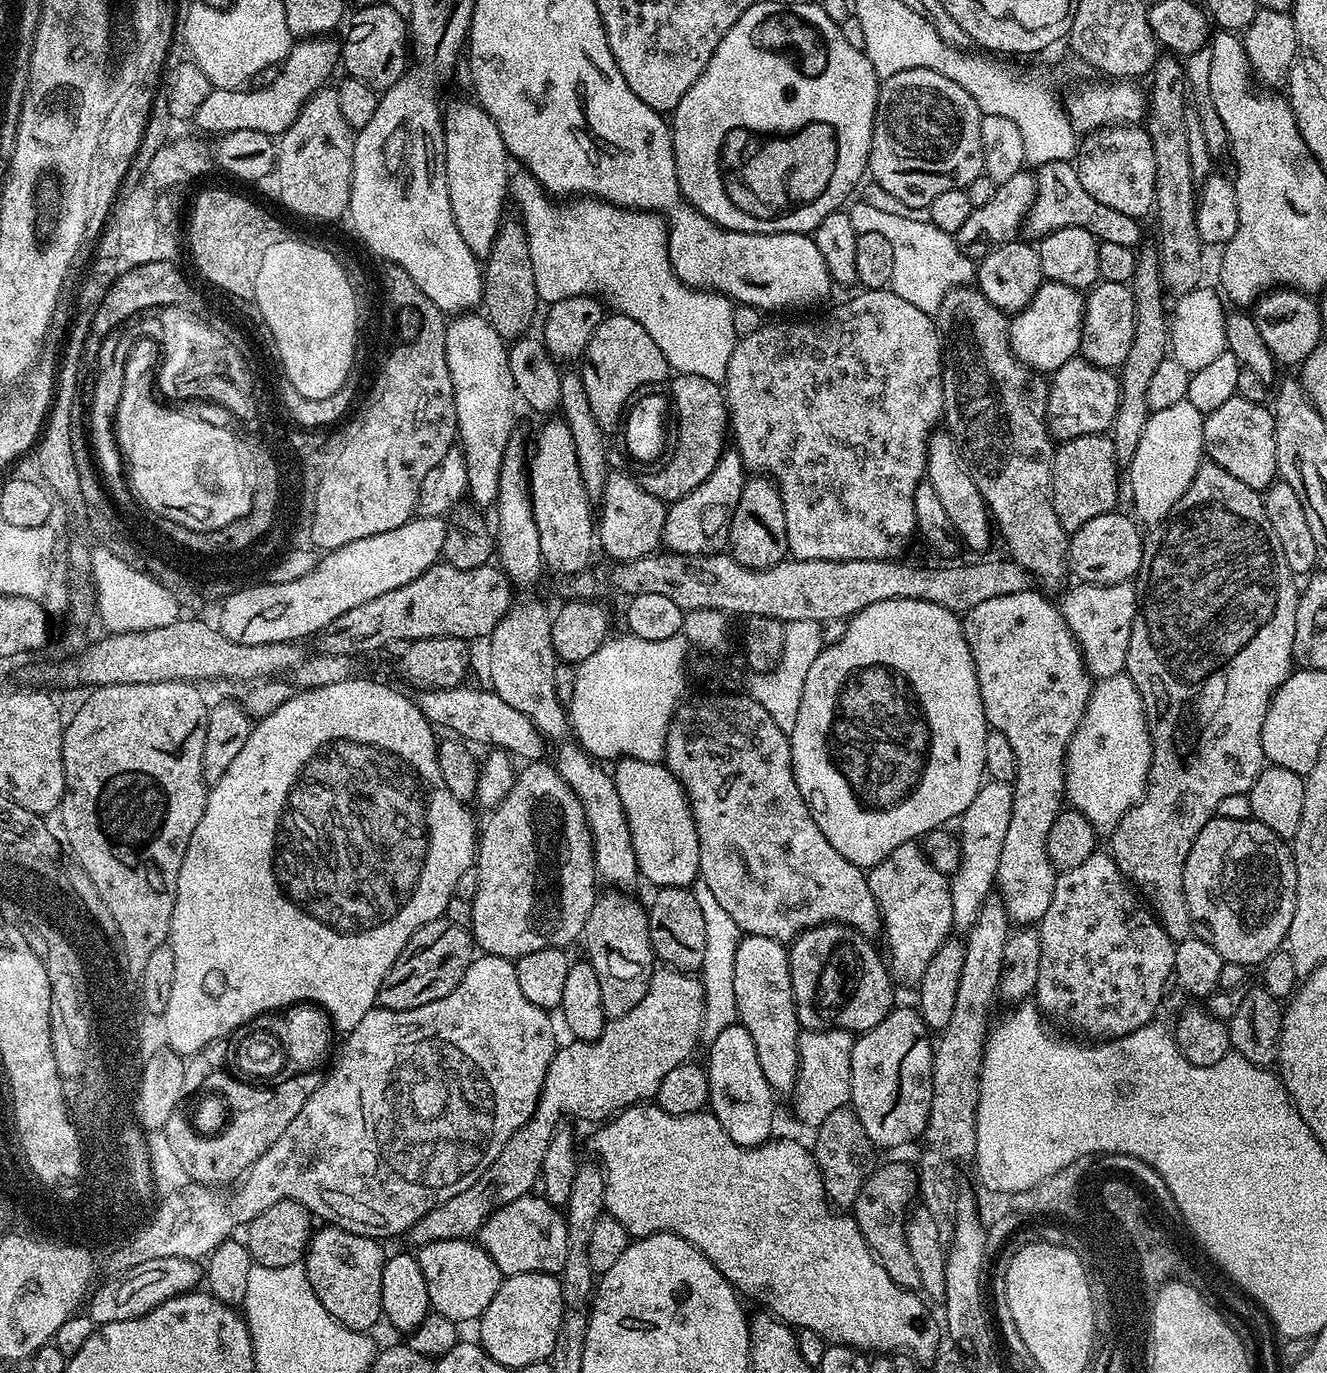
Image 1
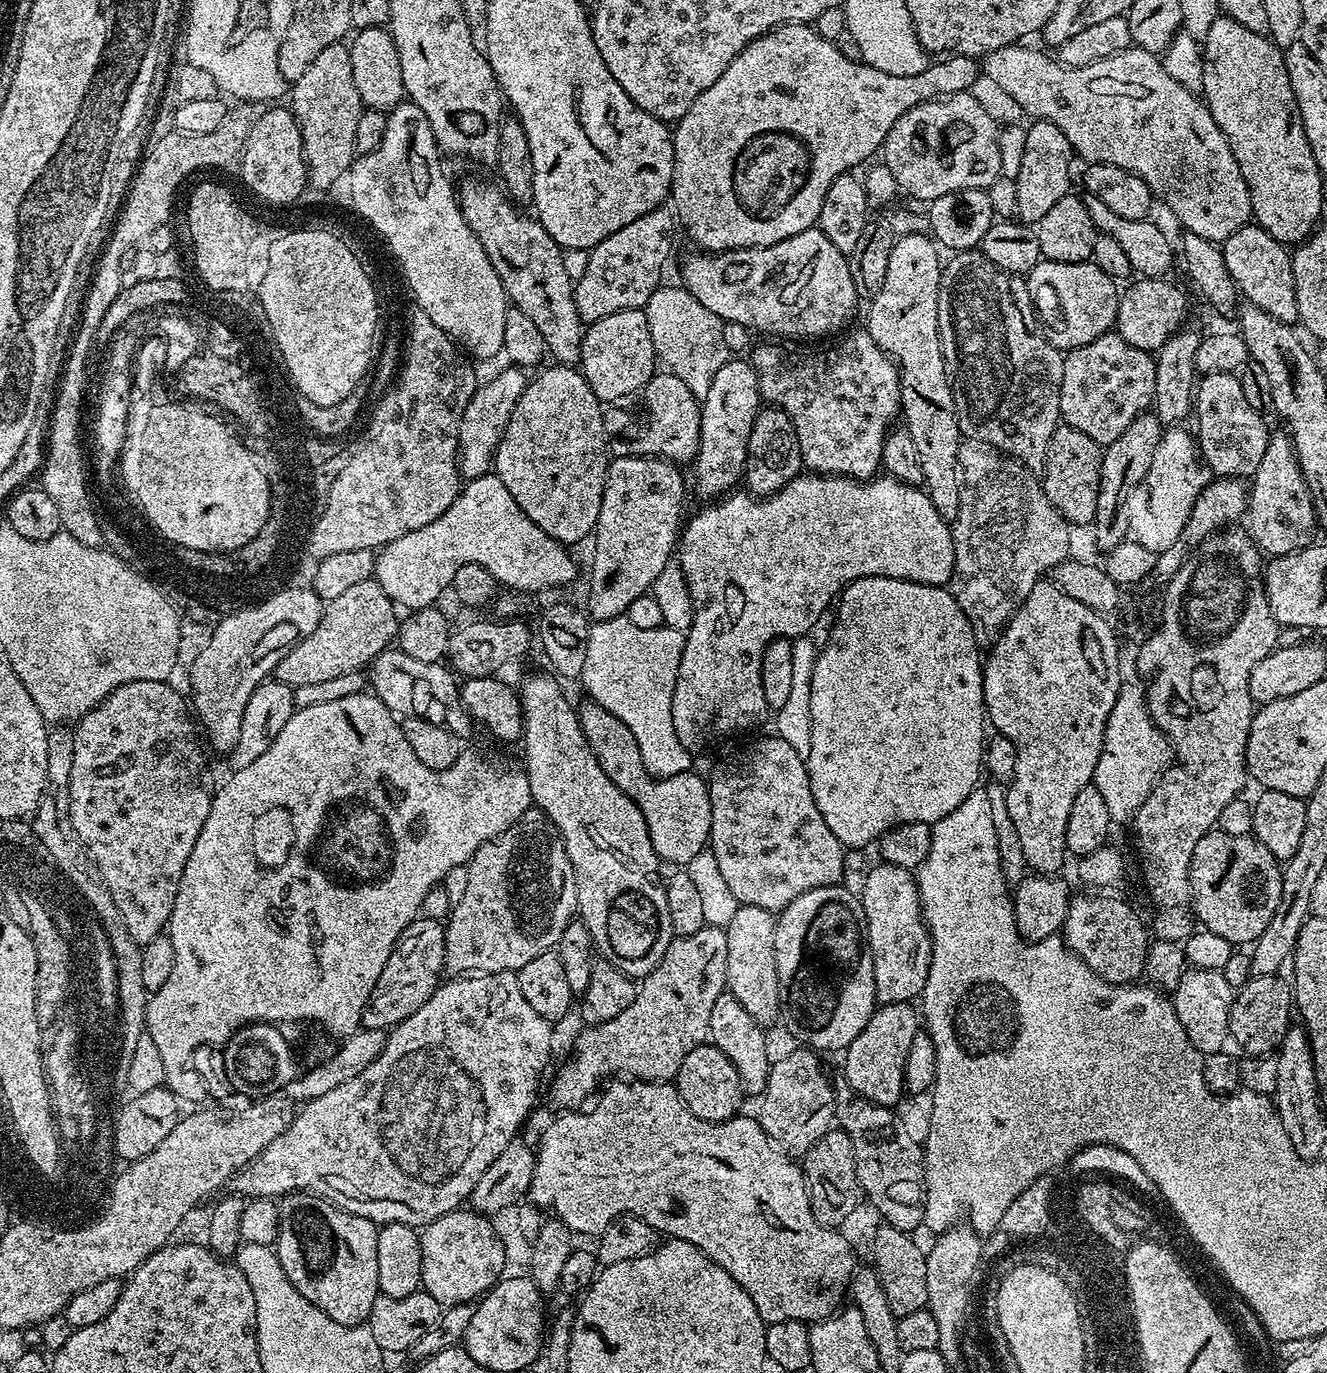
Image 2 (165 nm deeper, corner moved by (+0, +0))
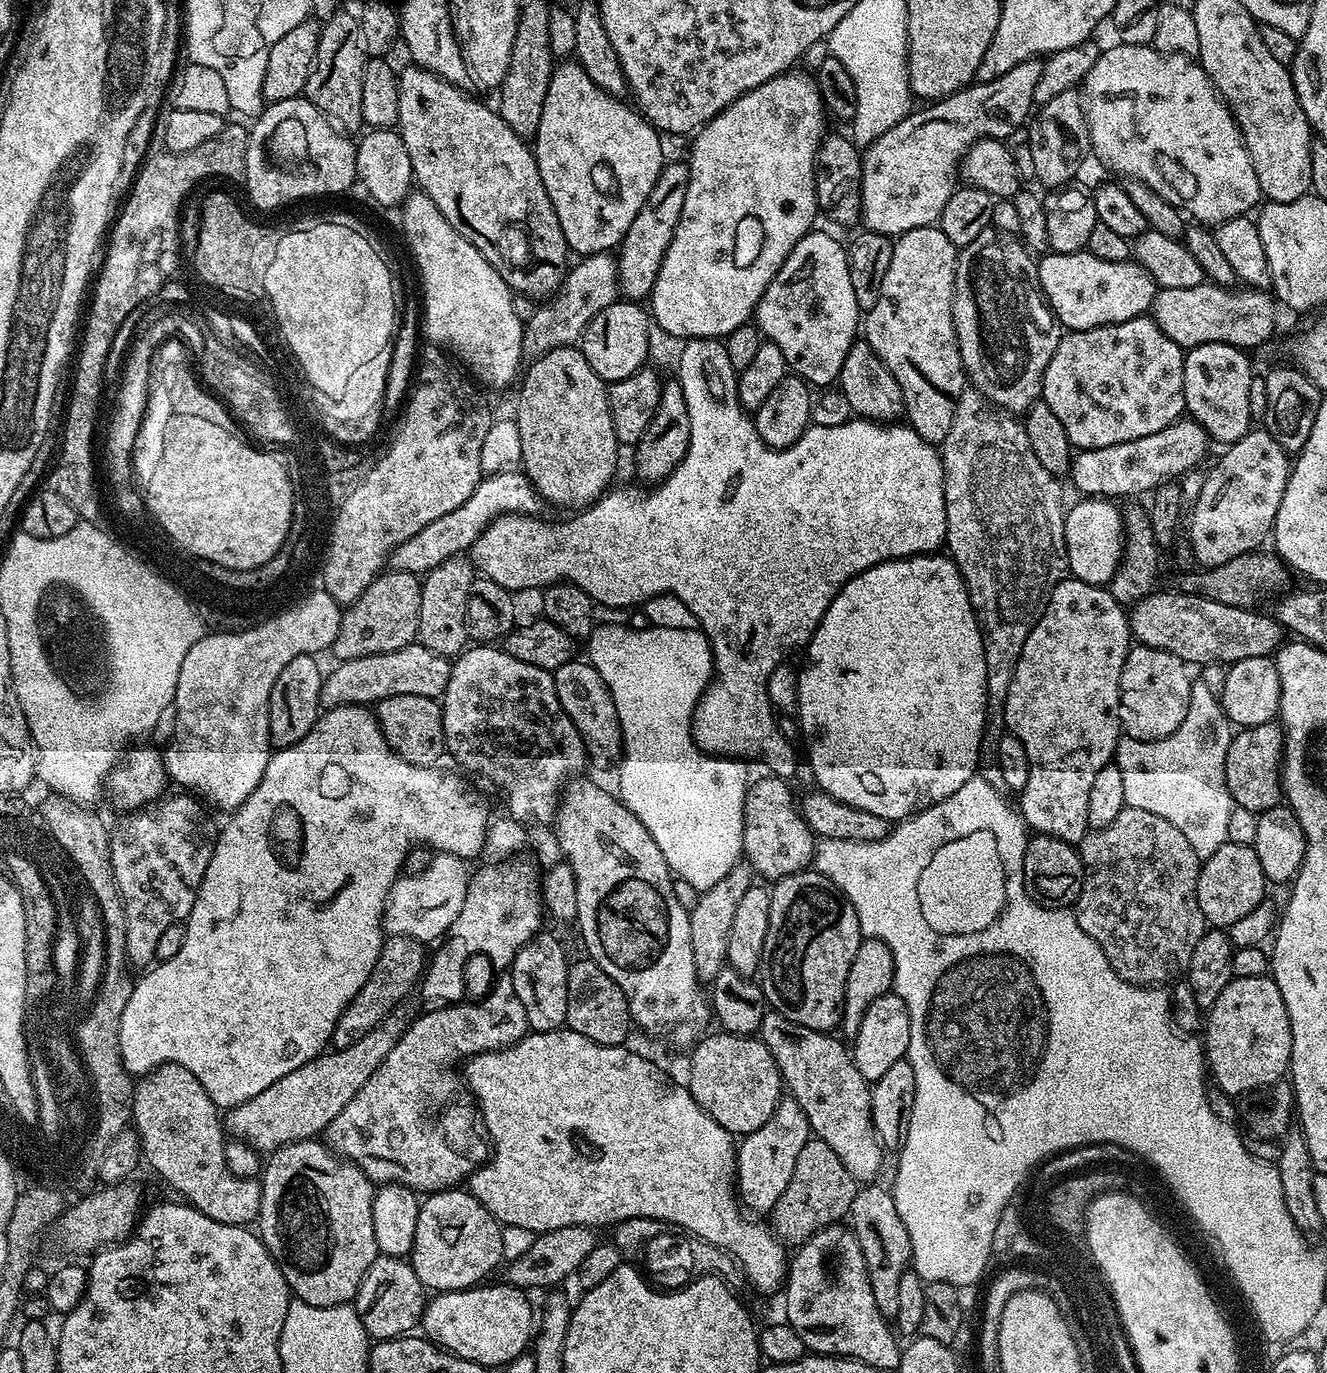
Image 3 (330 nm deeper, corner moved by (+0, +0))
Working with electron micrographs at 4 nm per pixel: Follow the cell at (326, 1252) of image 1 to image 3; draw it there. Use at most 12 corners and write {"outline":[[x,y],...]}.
{"outline":[[319,1139],[267,1157],[258,1235],[291,1295],[355,1301],[373,1181]]}

